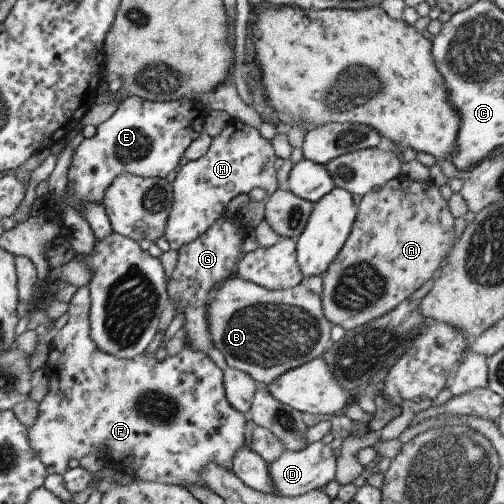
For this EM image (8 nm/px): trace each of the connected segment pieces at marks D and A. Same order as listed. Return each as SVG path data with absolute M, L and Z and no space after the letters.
M345 435L309 444L297 453L284 451L279 458L268 465L268 474L272 480L272 489L276 490L275 495L283 497L303 495L304 493L321 489L327 483L334 480L340 440L345 440Z
M400 176L387 182L383 187L380 187L377 192L370 191L366 193L356 206L356 216L352 225L352 230L349 232L348 238L345 240L341 251L334 259L334 262L329 264L325 273L321 274L322 290L319 298L321 311L326 322L331 324L331 326L337 325L344 331L358 329L359 326L363 327L367 325L369 322L380 318L382 315L394 310L399 304L407 301L413 292L433 276L442 259L450 252L452 248L451 240L453 239L454 233L453 223L454 218L451 216L451 212L449 212L447 202L443 200L438 188L435 187L431 181L415 182L415 180L409 180L405 176Z

